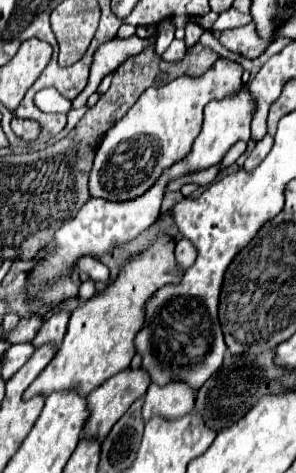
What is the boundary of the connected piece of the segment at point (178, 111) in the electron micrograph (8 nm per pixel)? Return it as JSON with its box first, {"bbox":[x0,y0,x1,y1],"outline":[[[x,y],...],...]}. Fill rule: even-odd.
{"bbox":[90,58,244,200],"outline":[[[218,58],[212,70],[204,72],[202,76],[180,76],[160,88],[144,90],[138,102],[102,138],[94,158],[94,166],[90,170],[90,194],[108,200],[130,200],[144,194],[144,190],[148,190],[148,186],[156,182],[156,178],[162,174],[164,168],[172,166],[176,160],[182,160],[190,152],[192,142],[202,130],[204,106],[210,100],[222,100],[244,86],[242,72],[244,68],[238,62],[232,62],[228,58]]]}

